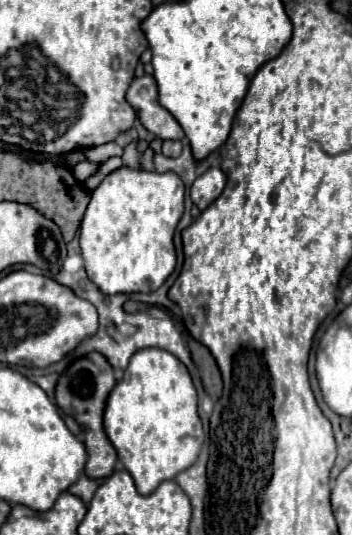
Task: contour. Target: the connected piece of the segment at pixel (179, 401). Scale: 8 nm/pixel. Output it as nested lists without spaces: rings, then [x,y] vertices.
[[[147,348],[135,352],[131,356],[123,380],[109,394],[105,406],[105,432],[113,442],[113,446],[117,448],[119,460],[123,462],[125,470],[135,480],[139,494],[151,494],[161,482],[173,480],[179,472],[193,466],[203,446],[205,434],[201,418],[197,414],[197,390],[183,362],[179,362],[179,358],[159,348]]]

